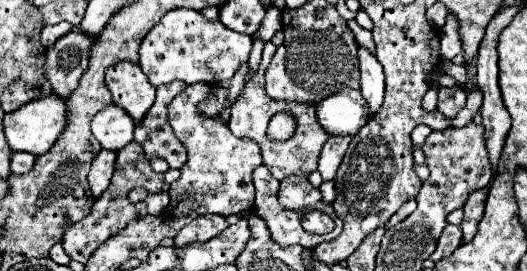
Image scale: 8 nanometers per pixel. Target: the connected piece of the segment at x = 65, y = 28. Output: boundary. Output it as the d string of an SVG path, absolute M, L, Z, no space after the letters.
M61 22L61 24L55 24L55 26L49 26L49 28L43 28L41 30L41 44L45 46L45 48L51 48L61 36L65 36L67 32L71 32L71 24L65 24L65 22Z

